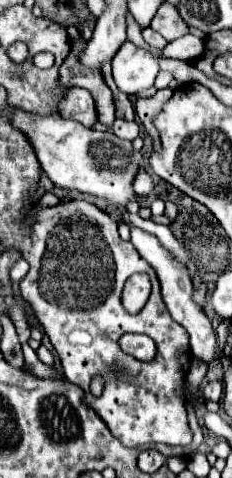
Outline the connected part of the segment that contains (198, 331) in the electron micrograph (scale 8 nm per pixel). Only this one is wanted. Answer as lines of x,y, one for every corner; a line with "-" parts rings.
130,228
130,241
136,250
140,252
140,256
150,262
150,266
156,270
158,278
160,278
160,286
162,286
162,296
164,296
164,302
168,306
168,312
170,316
182,324
186,328
186,332
190,334
190,348
192,348
192,354
204,362
204,364
214,364
216,362
216,334
214,334
214,328
208,320
208,316
194,304
192,300
192,280
190,280
190,274
188,274
188,268
184,264
180,264
166,248
160,246
158,238
144,232
140,228

